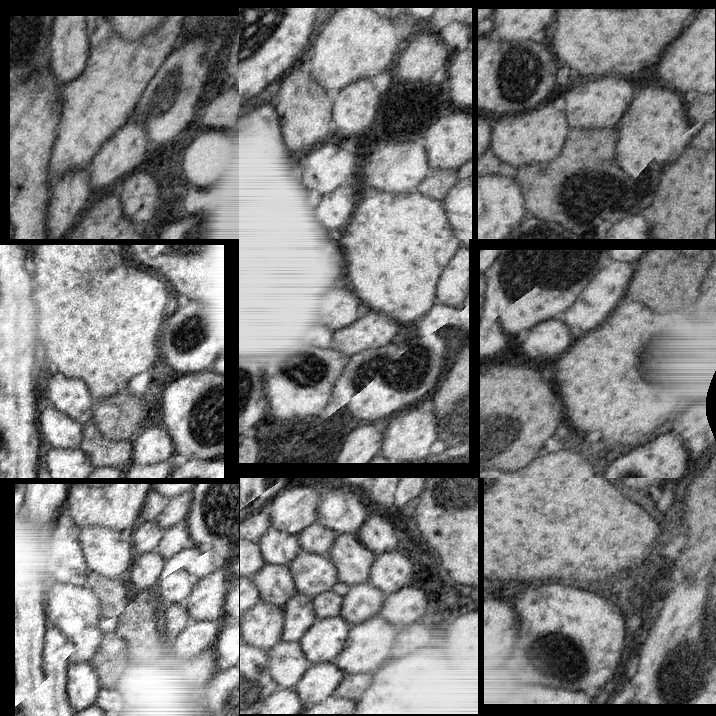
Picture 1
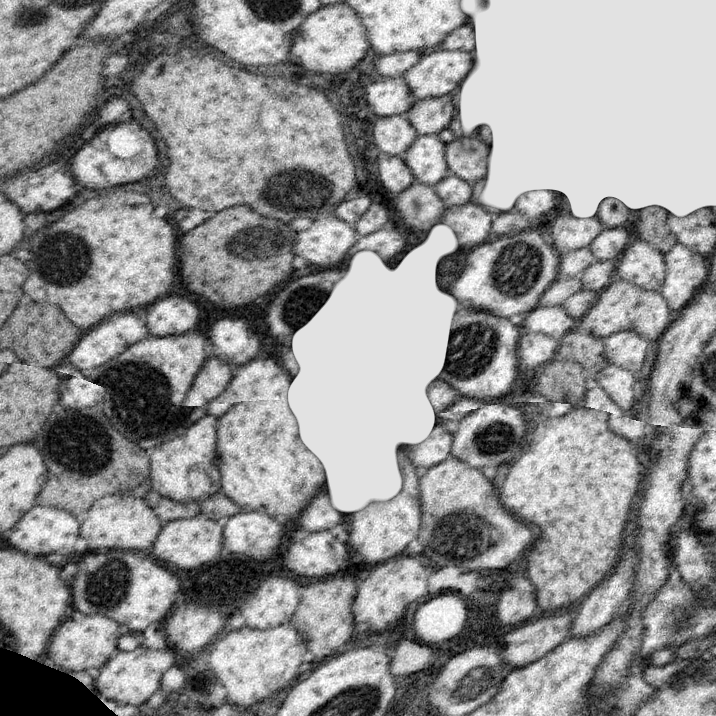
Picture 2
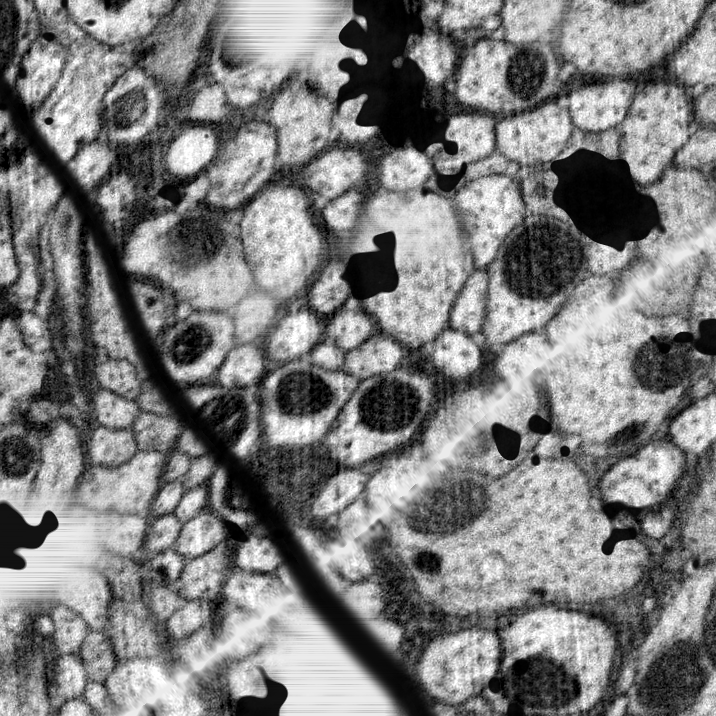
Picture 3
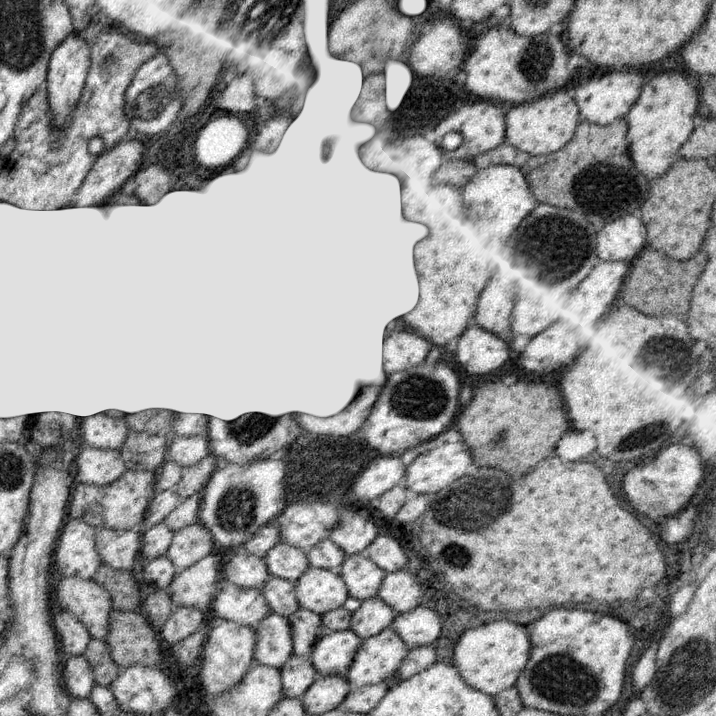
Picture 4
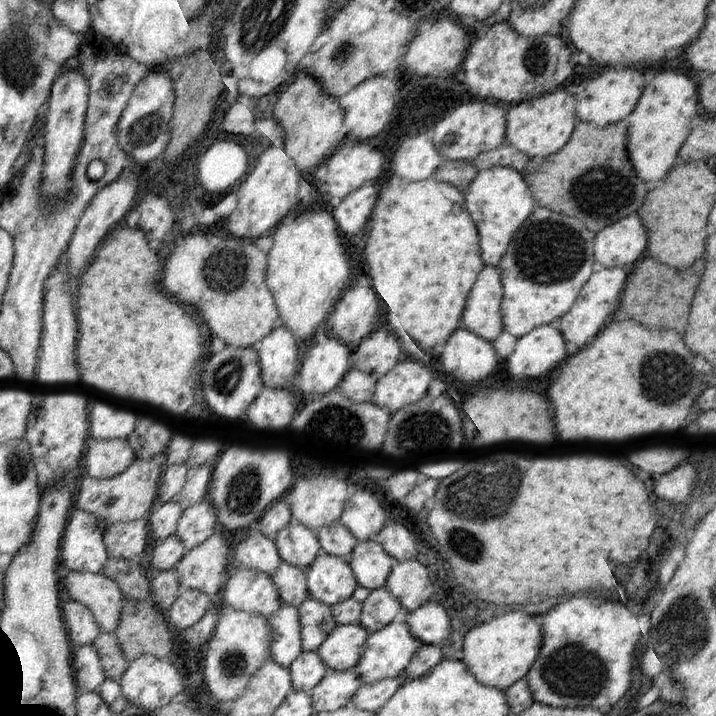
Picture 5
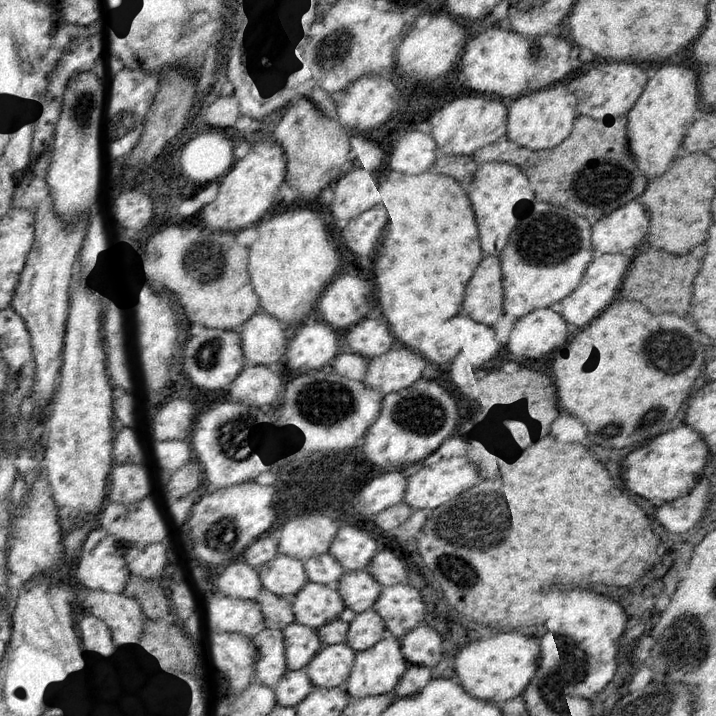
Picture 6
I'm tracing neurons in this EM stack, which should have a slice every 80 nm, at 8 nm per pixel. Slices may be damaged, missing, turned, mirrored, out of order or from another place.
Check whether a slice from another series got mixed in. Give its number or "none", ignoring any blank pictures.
none

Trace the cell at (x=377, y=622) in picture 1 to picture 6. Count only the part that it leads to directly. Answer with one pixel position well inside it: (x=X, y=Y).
(x=378, y=670)

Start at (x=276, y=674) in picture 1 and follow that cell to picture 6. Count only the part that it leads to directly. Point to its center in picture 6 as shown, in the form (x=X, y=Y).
(x=293, y=687)

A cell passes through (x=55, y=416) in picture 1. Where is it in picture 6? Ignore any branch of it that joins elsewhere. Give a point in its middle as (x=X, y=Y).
(x=130, y=447)

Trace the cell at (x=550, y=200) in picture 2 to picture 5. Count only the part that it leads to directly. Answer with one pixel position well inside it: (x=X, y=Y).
(x=259, y=554)

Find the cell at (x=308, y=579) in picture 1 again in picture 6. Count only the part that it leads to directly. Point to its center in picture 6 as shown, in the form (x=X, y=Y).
(x=316, y=606)

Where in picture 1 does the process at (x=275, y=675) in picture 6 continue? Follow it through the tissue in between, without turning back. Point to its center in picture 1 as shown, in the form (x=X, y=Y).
(x=262, y=625)

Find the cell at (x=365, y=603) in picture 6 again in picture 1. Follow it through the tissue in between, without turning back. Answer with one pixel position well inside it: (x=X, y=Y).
(x=354, y=561)

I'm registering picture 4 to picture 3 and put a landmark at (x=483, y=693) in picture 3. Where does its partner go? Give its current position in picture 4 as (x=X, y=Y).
(x=508, y=686)

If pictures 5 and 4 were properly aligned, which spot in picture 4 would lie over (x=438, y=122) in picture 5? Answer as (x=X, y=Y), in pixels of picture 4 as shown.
(x=441, y=125)

